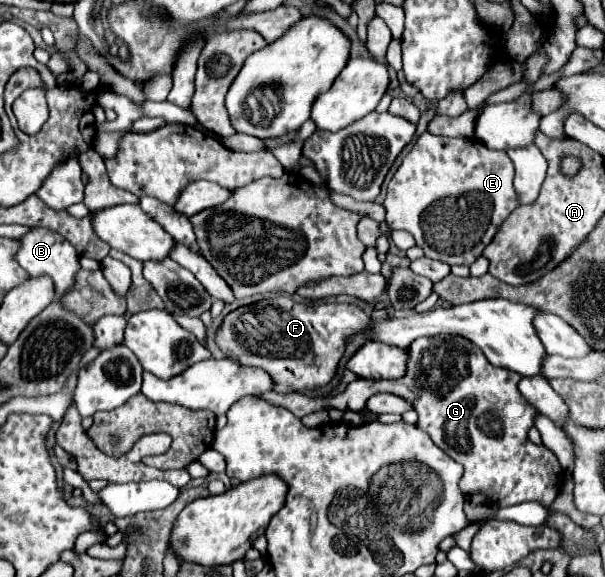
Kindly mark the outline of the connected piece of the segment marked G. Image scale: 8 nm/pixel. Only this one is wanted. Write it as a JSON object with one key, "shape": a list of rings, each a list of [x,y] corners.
{"shape":[[[419,337],[409,347],[409,367],[407,367],[407,375],[401,379],[393,379],[393,381],[357,379],[357,381],[349,383],[343,393],[333,395],[333,397],[319,397],[319,399],[305,397],[299,393],[281,395],[281,393],[273,393],[273,391],[267,391],[267,393],[255,395],[255,397],[263,399],[275,407],[283,407],[301,419],[309,413],[323,411],[323,409],[363,411],[373,393],[399,395],[399,397],[411,401],[415,411],[419,413],[417,427],[423,429],[433,439],[433,443],[437,447],[441,447],[453,461],[463,465],[465,473],[461,479],[461,491],[465,495],[469,495],[473,491],[485,491],[489,495],[489,499],[497,505],[539,501],[541,505],[549,507],[562,487],[564,473],[555,453],[551,453],[543,445],[529,443],[529,439],[527,439],[527,431],[535,425],[537,409],[519,393],[519,389],[517,389],[519,379],[521,379],[519,373],[511,373],[509,369],[503,369],[503,367],[493,367],[487,361],[487,357],[483,355],[483,351],[479,351],[477,345],[471,345],[471,341],[467,341],[463,337],[445,337],[445,339]]]}

